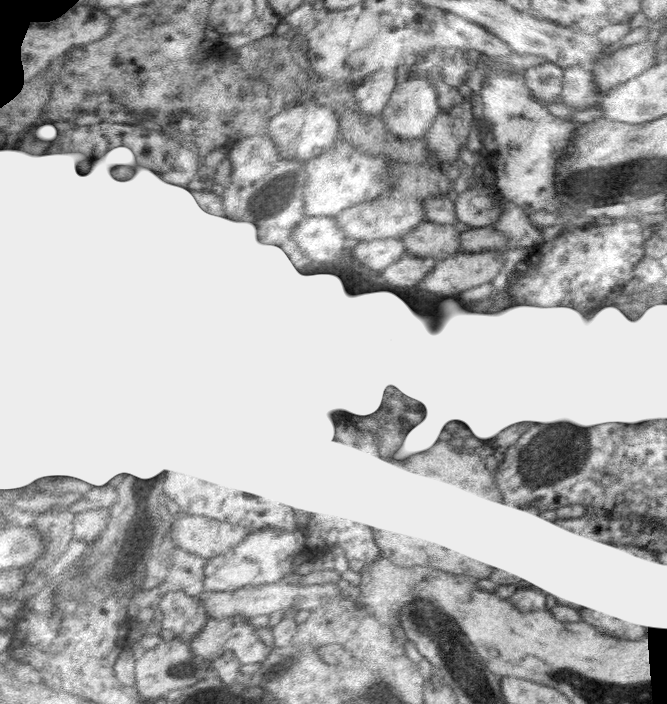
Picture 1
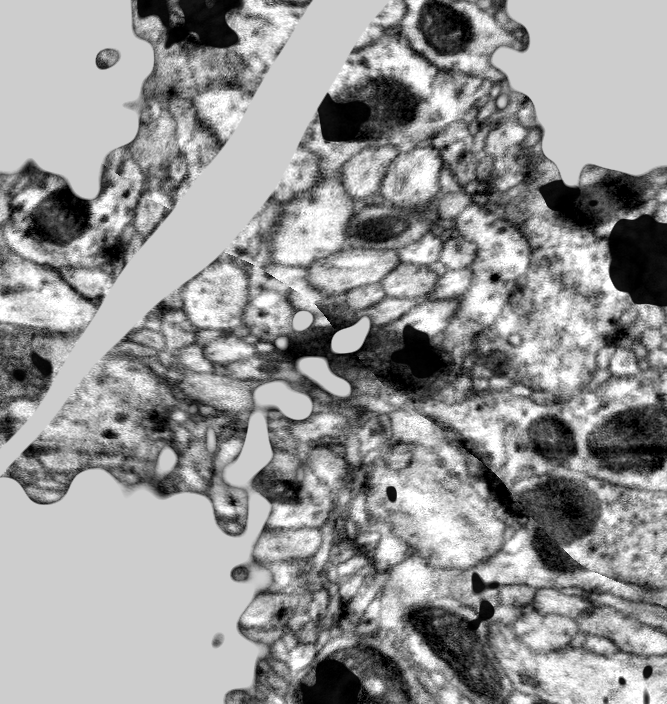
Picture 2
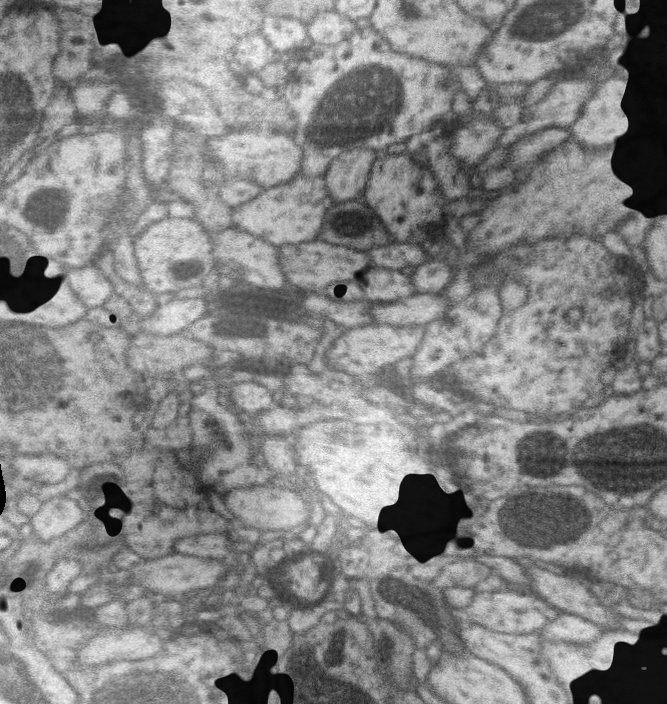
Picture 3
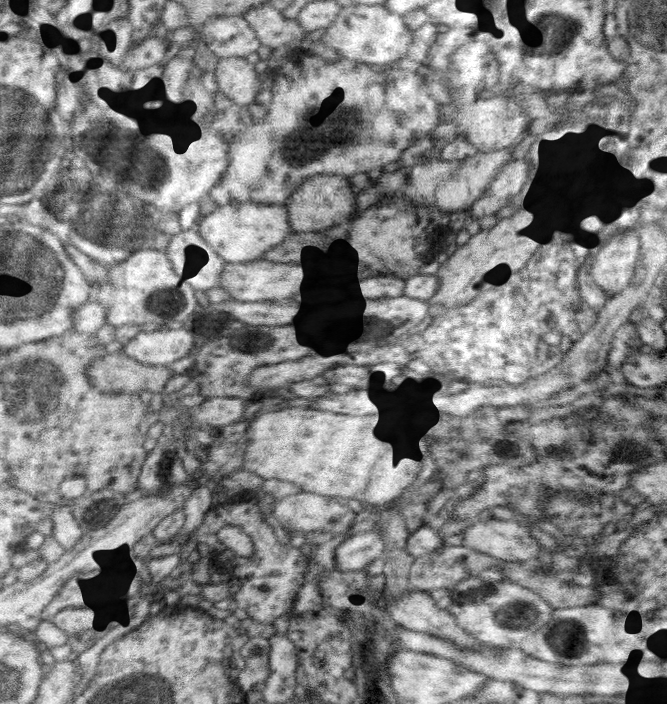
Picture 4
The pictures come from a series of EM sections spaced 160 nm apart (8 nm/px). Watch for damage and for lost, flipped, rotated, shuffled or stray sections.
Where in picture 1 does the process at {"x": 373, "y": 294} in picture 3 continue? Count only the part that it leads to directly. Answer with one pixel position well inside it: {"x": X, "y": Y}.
{"x": 432, "y": 238}

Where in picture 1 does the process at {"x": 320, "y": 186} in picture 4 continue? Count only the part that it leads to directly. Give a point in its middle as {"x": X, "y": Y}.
{"x": 374, "y": 92}

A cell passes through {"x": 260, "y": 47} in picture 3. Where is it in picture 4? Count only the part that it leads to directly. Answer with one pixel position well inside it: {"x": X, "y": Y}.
{"x": 237, "y": 76}

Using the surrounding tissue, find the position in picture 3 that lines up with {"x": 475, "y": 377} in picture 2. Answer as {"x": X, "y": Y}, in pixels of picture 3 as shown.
{"x": 463, "y": 391}

